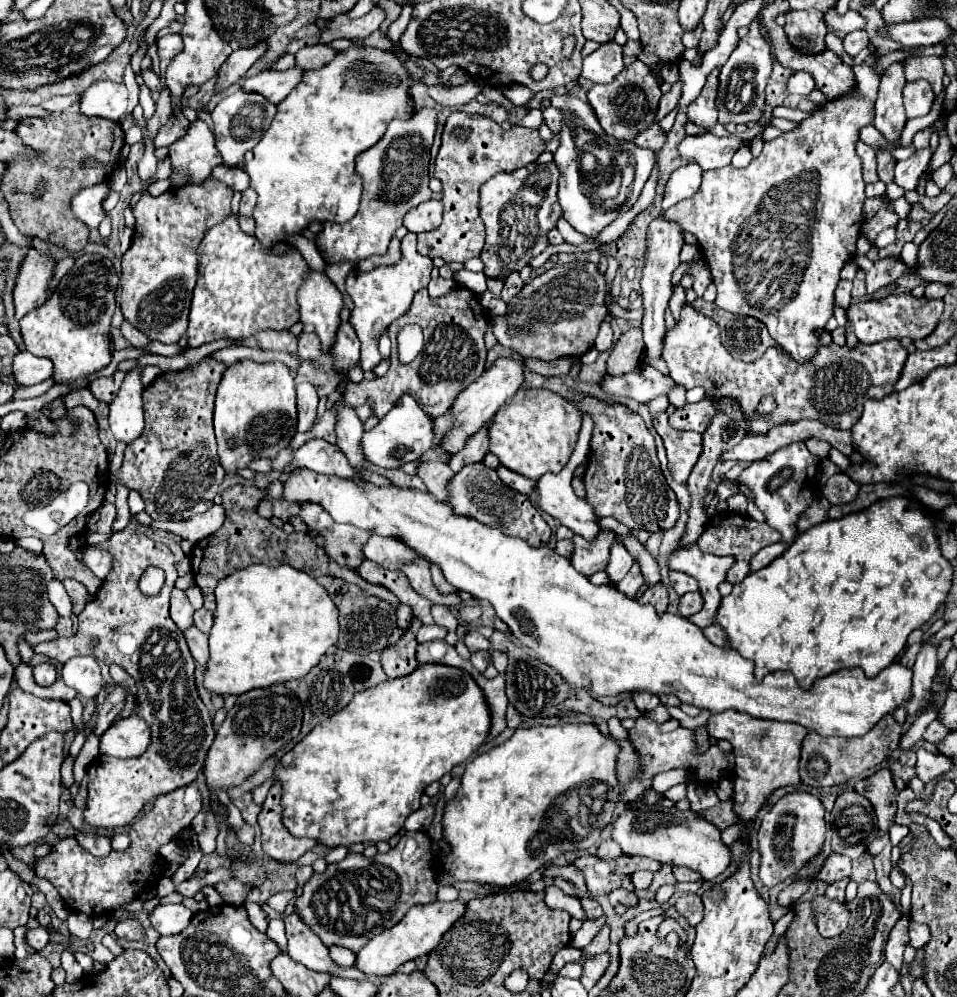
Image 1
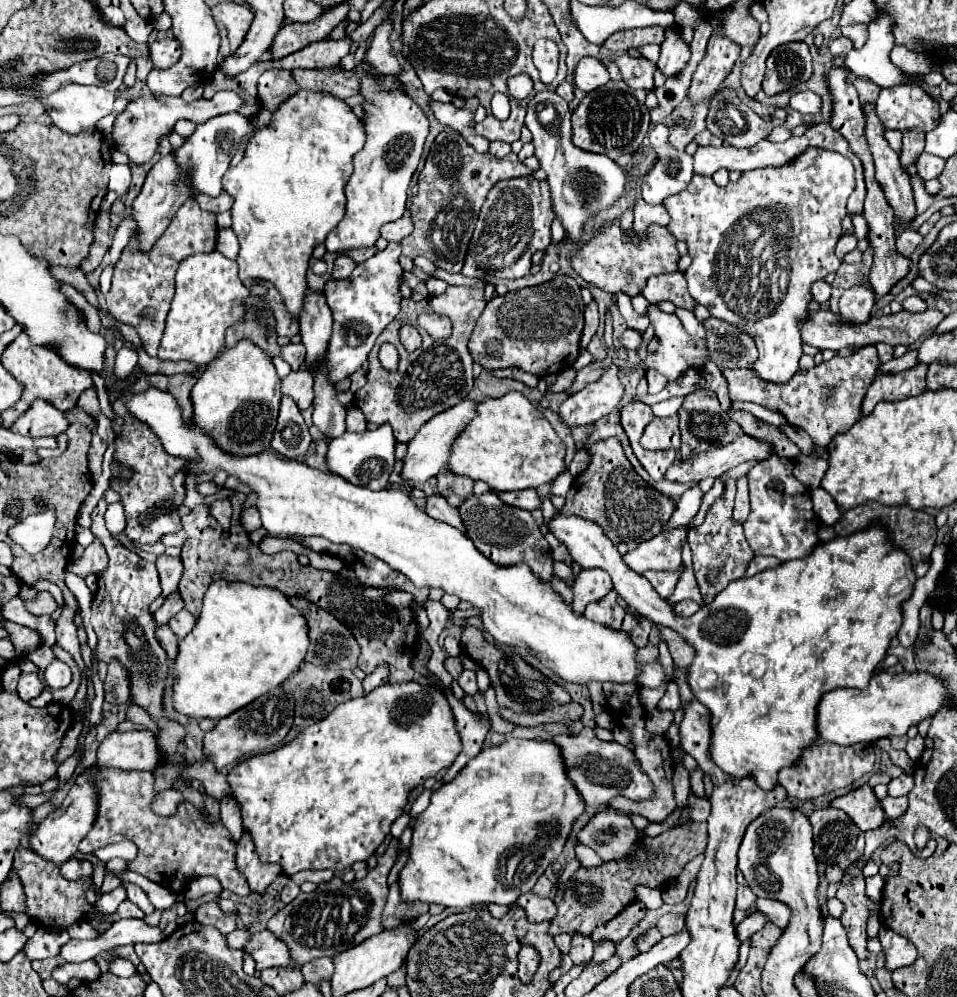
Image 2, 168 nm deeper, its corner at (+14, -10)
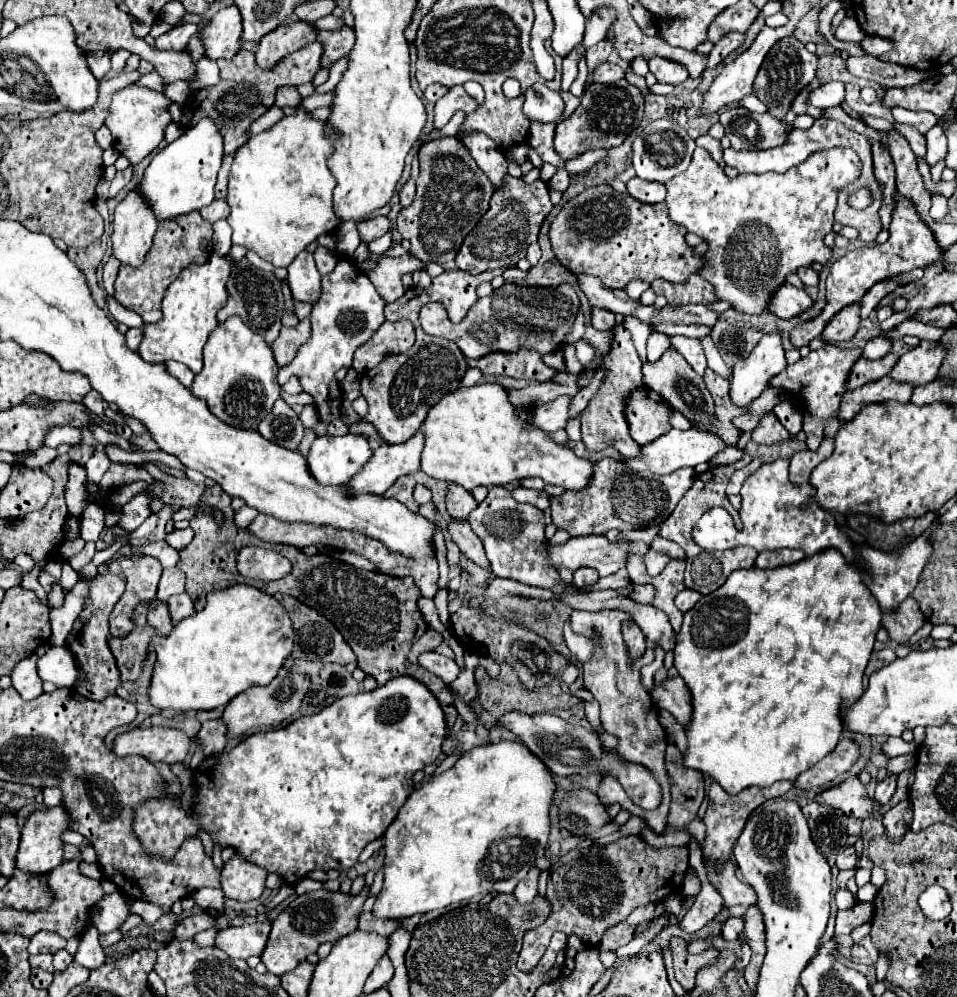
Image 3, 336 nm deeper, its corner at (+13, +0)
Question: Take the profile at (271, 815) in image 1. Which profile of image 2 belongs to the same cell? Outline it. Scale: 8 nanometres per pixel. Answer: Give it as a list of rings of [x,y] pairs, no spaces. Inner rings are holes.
[[[245,833],[237,843],[235,863],[237,863],[237,871],[245,875],[249,889],[253,893],[263,893],[273,883],[273,879],[281,873],[281,867],[273,867],[273,863],[261,863],[257,859],[257,851],[253,851],[253,843],[249,843],[249,835]]]

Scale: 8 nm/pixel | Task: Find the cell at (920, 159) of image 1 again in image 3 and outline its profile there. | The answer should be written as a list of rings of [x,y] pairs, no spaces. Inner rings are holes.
[[[894,107],[892,115],[898,123],[904,123],[904,125],[918,129],[922,135],[926,135],[938,123],[938,117],[928,113],[928,111],[908,111],[908,109],[902,109],[902,107]]]

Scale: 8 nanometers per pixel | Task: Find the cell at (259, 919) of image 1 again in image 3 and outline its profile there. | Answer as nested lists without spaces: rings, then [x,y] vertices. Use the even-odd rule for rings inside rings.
[[[210,927],[210,929],[202,931],[202,933],[198,933],[198,935],[194,937],[194,941],[196,941],[198,945],[212,945],[212,943],[216,941],[216,935],[218,935],[218,929],[216,929],[216,927]]]

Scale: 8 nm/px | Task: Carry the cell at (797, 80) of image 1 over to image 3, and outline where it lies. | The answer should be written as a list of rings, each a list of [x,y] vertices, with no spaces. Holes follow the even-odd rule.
[[[838,81],[824,83],[818,89],[808,93],[808,103],[818,109],[834,107],[834,105],[840,105],[842,101],[844,101],[844,83],[838,83]]]

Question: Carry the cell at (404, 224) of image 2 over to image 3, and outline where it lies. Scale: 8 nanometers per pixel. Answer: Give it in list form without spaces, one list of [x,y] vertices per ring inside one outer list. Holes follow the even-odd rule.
[[[378,215],[378,217],[374,217],[370,221],[364,221],[362,225],[358,225],[358,231],[360,231],[362,241],[368,243],[372,239],[382,237],[390,227],[392,227],[392,221],[386,215]]]

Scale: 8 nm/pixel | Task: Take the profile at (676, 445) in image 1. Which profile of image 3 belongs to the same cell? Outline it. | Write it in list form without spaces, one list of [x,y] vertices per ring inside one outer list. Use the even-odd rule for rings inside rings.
[[[622,323],[616,325],[614,333],[616,337],[612,353],[608,357],[602,357],[602,363],[610,371],[608,379],[582,413],[582,443],[590,455],[604,451],[608,445],[614,445],[622,455],[638,457],[640,445],[634,443],[634,439],[630,437],[626,423],[626,401],[630,401],[630,393],[634,393],[634,389],[642,387],[642,361],[638,359],[636,347],[630,339],[630,331]]]

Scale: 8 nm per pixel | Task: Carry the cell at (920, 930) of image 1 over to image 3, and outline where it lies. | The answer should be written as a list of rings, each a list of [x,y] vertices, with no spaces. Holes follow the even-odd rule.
[[[880,951],[878,961],[876,961],[876,979],[878,979],[878,981],[884,981],[888,969],[890,969],[890,953]]]

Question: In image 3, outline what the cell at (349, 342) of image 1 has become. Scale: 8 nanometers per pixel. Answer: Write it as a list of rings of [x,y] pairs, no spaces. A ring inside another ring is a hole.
[[[302,251],[288,267],[288,285],[290,285],[296,301],[310,303],[310,305],[314,305],[314,301],[318,301],[318,297],[322,293],[320,273],[316,269],[314,257],[308,251]]]

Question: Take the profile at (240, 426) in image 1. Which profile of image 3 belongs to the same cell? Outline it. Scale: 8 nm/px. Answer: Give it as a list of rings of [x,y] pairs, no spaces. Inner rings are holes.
[[[230,317],[228,321],[220,323],[210,333],[208,343],[204,347],[204,369],[194,377],[192,393],[196,397],[204,397],[208,403],[208,409],[220,421],[224,421],[232,427],[238,427],[238,429],[256,431],[258,421],[262,421],[270,413],[274,401],[280,397],[282,387],[276,383],[276,375],[278,375],[278,363],[274,361],[270,345],[258,333],[254,333],[240,317]]]

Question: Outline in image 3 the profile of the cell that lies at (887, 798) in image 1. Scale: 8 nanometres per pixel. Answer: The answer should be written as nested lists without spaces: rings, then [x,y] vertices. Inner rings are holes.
[[[850,777],[844,783],[818,793],[814,801],[838,807],[846,815],[858,819],[868,819],[874,815],[874,801],[868,797],[866,787],[858,777]]]

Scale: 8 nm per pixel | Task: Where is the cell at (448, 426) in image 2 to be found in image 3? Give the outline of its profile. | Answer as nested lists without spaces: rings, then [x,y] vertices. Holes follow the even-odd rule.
[[[418,431],[402,445],[384,445],[374,451],[366,467],[348,483],[350,493],[384,493],[402,475],[420,471],[420,455],[424,449],[424,433]]]

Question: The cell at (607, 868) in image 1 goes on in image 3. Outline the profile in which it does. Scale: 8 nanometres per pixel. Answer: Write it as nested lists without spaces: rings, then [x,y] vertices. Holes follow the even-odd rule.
[[[622,837],[610,845],[592,845],[586,851],[572,849],[550,869],[546,899],[552,905],[548,919],[526,933],[518,955],[518,969],[530,971],[542,959],[554,931],[578,935],[588,947],[600,943],[602,933],[626,919],[636,907],[658,903],[668,893],[678,893],[688,871],[688,847],[656,849],[640,837]]]

